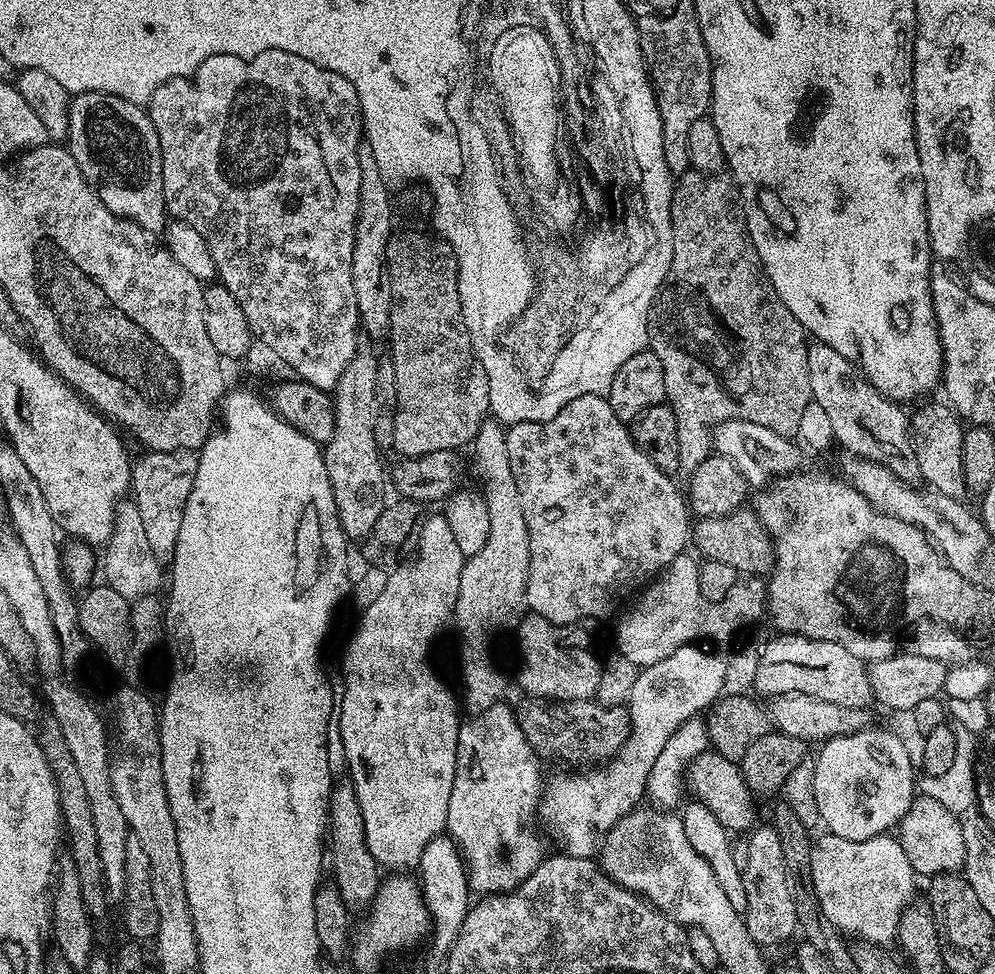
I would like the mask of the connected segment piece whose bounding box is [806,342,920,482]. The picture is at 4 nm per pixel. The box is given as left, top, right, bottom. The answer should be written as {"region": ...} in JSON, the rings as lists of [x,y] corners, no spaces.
{"region":[[[819,342],[809,343],[806,362],[810,366],[812,399],[822,406],[823,412],[827,413],[827,417],[830,418],[835,443],[839,446],[841,444],[846,450],[845,453],[869,460],[872,463],[879,463],[902,480],[919,481],[920,471],[918,470],[916,446],[912,442],[909,413],[907,411],[904,413],[900,409],[903,407],[897,401],[882,395],[870,381],[861,376],[856,365],[846,358],[842,358],[842,354],[838,354],[838,350],[834,350],[832,346]]]}

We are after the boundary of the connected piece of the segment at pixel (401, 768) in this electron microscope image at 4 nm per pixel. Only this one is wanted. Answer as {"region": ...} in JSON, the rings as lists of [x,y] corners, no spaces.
{"region":[[[436,514],[423,521],[420,525],[420,540],[417,542],[414,555],[407,562],[401,563],[399,566],[393,567],[391,571],[388,572],[388,581],[386,586],[382,590],[382,594],[378,594],[378,598],[375,602],[370,602],[368,608],[363,609],[359,613],[360,621],[356,624],[356,629],[352,632],[352,637],[348,640],[348,645],[344,648],[344,701],[339,701],[338,704],[338,723],[340,726],[340,741],[344,747],[344,764],[350,775],[350,783],[354,786],[354,790],[358,794],[358,806],[362,806],[362,822],[364,823],[364,829],[366,830],[366,846],[370,850],[370,854],[376,860],[377,865],[381,869],[387,870],[387,868],[392,868],[388,870],[412,870],[419,865],[420,859],[422,858],[422,852],[426,850],[426,846],[430,846],[430,842],[434,837],[441,835],[445,831],[446,825],[448,823],[448,807],[450,806],[450,794],[452,793],[452,787],[454,786],[454,774],[456,773],[456,755],[458,754],[458,734],[460,733],[460,725],[462,723],[462,716],[456,713],[456,698],[458,702],[458,696],[452,693],[452,688],[439,676],[438,673],[432,669],[432,664],[428,661],[428,651],[432,648],[432,639],[440,632],[440,627],[444,623],[451,621],[453,619],[453,608],[456,605],[456,599],[459,596],[459,582],[462,577],[462,570],[464,566],[465,556],[462,554],[462,550],[458,550],[458,542],[454,542],[454,534],[450,531],[450,522],[446,522],[446,518],[442,514]]]}

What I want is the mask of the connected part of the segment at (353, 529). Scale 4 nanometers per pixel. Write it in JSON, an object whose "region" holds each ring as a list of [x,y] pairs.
{"region":[[[357,347],[354,358],[342,370],[334,389],[334,438],[323,445],[324,465],[330,478],[340,529],[352,542],[363,541],[374,530],[374,522],[386,506],[386,468],[380,465],[381,449],[374,442],[374,386],[378,382],[380,360],[370,349]]]}

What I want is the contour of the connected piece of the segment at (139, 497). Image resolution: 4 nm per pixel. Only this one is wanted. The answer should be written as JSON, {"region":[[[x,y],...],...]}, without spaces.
{"region":[[[186,448],[177,452],[148,450],[143,454],[145,456],[140,461],[132,464],[130,496],[138,506],[138,515],[142,517],[150,550],[154,550],[160,561],[168,562],[176,549],[178,530],[182,528],[182,514],[186,510],[186,498],[190,498],[200,462],[197,453]]]}

